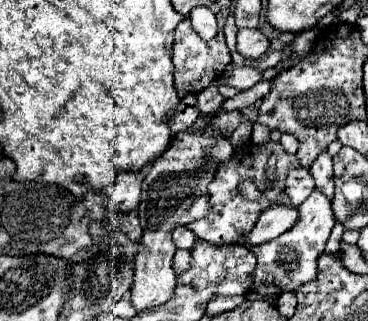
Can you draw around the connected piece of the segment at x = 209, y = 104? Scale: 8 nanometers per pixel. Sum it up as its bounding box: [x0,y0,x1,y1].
[197,84,225,114]

